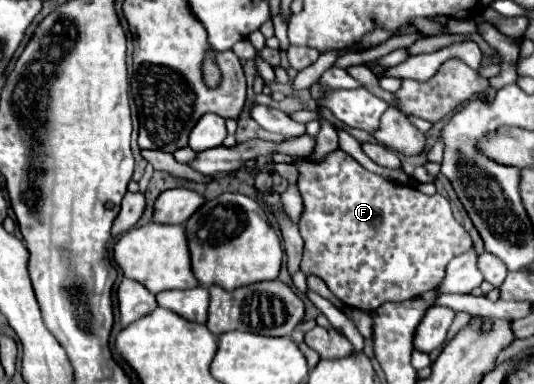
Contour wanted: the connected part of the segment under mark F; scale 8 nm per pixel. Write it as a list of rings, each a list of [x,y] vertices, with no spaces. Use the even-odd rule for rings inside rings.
[[[334,150],[330,152],[326,158],[322,160],[296,160],[296,166],[298,166],[298,190],[300,190],[300,196],[302,196],[302,202],[304,202],[304,210],[302,210],[302,216],[300,216],[300,234],[306,242],[304,246],[304,256],[302,256],[302,272],[304,274],[316,274],[320,276],[326,286],[330,288],[330,292],[340,300],[344,302],[346,306],[350,308],[356,308],[356,310],[362,310],[362,312],[374,312],[376,308],[380,308],[384,302],[402,302],[402,300],[410,300],[414,296],[420,296],[422,292],[426,290],[432,290],[432,288],[438,288],[438,284],[442,282],[442,276],[446,272],[446,264],[456,256],[456,254],[462,254],[466,252],[468,248],[472,248],[472,240],[468,236],[468,232],[462,228],[462,224],[456,222],[454,214],[452,214],[452,208],[448,204],[448,200],[442,196],[442,194],[434,194],[434,196],[426,196],[422,194],[420,190],[408,186],[408,184],[398,184],[398,182],[390,182],[374,172],[368,172],[366,168],[362,168],[350,154],[342,152],[342,150]]]

